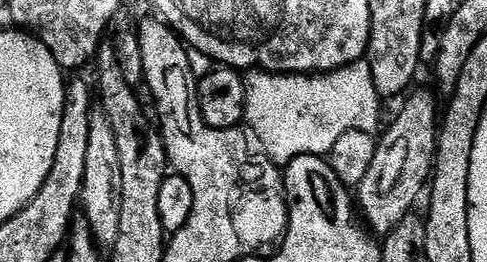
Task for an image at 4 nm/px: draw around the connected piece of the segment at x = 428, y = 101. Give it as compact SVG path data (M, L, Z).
M416 90L404 99L406 102L402 104L401 111L394 116L393 123L384 127L385 135L377 138L375 160L371 160L367 176L363 176L363 180L355 188L356 205L363 218L365 213L364 221L368 229L377 236L390 234L395 224L399 224L399 220L408 216L414 209L417 197L420 194L422 197L433 172L439 108L437 112L437 102L427 91Z

